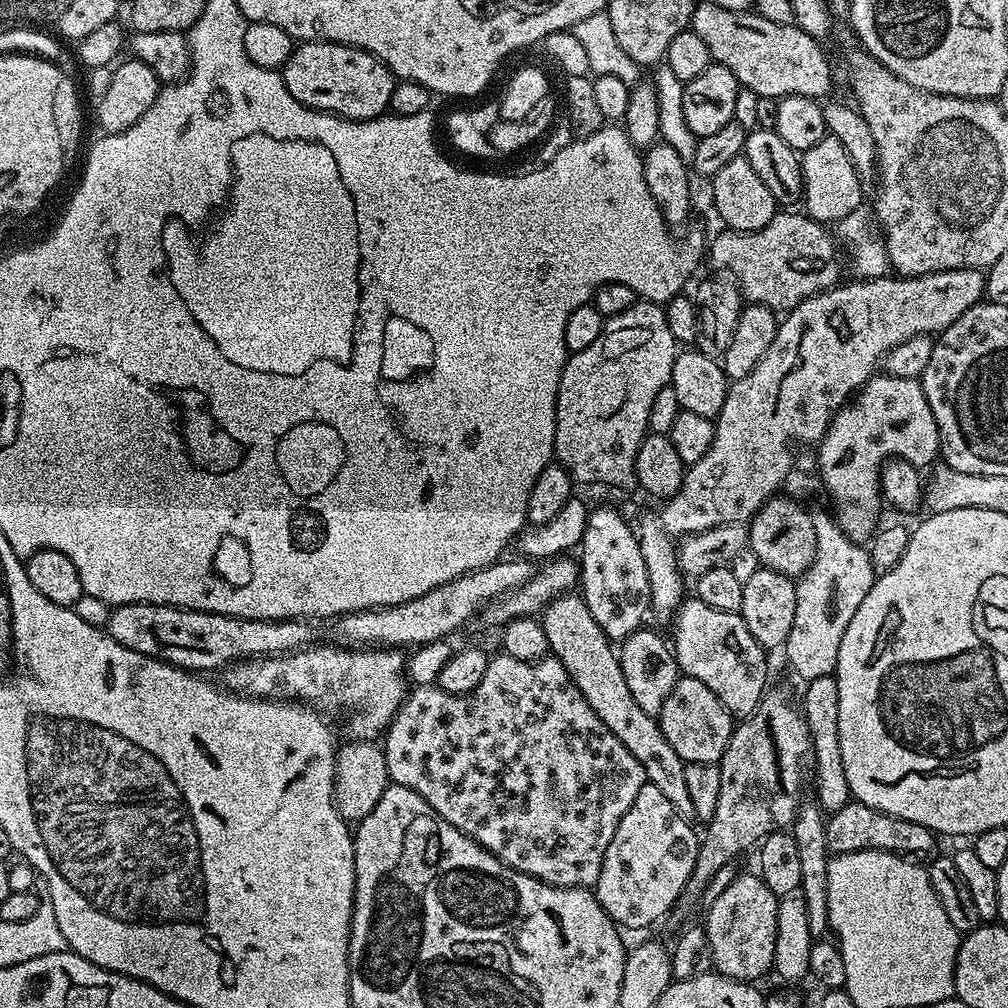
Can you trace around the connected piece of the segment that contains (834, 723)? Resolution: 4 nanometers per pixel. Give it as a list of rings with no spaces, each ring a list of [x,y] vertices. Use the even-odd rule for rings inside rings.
[[[835,675],[823,676],[807,681],[804,687],[804,704],[802,711],[804,720],[808,723],[808,736],[812,740],[811,755],[816,756],[816,796],[815,803],[819,804],[825,813],[831,814],[842,810],[852,799],[852,791],[846,782],[846,766],[842,766],[842,746],[838,746],[838,682]]]

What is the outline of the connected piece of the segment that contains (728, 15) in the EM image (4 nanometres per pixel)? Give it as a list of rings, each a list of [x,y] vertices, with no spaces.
[[[714,2],[708,4],[697,3],[692,9],[691,31],[706,42],[713,61],[734,74],[741,86],[748,88],[758,98],[779,98],[781,96],[811,96],[824,98],[832,88],[832,68],[824,57],[821,41],[815,40],[795,24],[775,24],[766,22],[766,18],[757,16],[755,11],[735,12],[726,10]]]

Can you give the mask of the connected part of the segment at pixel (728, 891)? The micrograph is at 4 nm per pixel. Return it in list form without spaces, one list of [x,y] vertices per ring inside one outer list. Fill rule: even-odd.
[[[739,873],[726,889],[707,907],[705,922],[702,922],[707,942],[711,948],[713,969],[730,980],[756,982],[767,971],[770,972],[775,958],[779,897],[775,896],[757,873]]]

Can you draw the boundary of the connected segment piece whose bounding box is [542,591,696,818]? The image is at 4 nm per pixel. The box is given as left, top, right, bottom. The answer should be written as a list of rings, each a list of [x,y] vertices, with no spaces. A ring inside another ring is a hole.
[[[575,591],[565,592],[564,595],[554,598],[544,607],[542,623],[546,630],[546,642],[549,653],[566,670],[568,679],[577,690],[586,698],[590,710],[602,718],[606,730],[638,758],[644,771],[647,783],[658,786],[662,794],[685,818],[695,817],[694,802],[690,802],[690,793],[686,791],[686,770],[682,758],[678,758],[674,746],[666,742],[666,736],[660,729],[660,721],[655,716],[646,714],[638,702],[634,702],[634,694],[630,694],[630,686],[626,686],[626,674],[622,674],[622,666],[617,649],[613,641],[594,622],[594,614],[586,606],[583,595]]]

